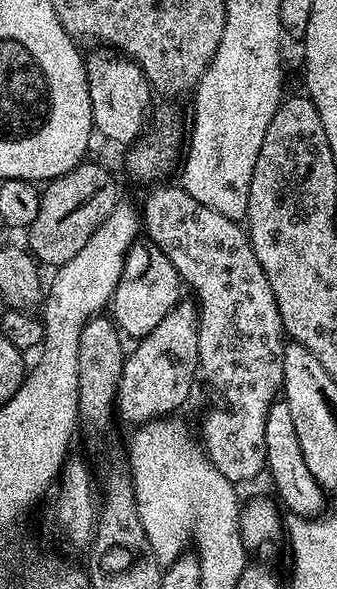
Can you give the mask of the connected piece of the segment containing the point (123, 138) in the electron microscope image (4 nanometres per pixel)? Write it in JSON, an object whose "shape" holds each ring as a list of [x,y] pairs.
{"shape":[[[114,54],[111,60],[90,58],[86,60],[86,77],[90,87],[94,132],[123,146],[133,144],[147,127],[146,111],[150,108],[150,96],[152,97],[150,82],[142,67],[121,54]]]}

